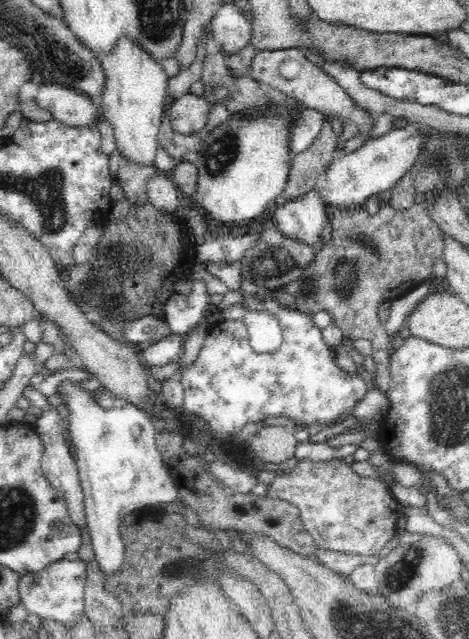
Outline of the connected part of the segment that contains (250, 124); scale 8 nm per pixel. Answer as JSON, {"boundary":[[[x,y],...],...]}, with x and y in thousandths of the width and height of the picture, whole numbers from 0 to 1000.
{"boundary":[[[571,177],[563,186],[520,186],[488,182],[482,192],[463,196],[424,227],[420,250],[420,297],[397,313],[424,324],[443,346],[469,349],[486,357],[525,355],[542,343],[557,343],[580,326],[580,321],[601,302],[618,250],[618,189],[614,177],[588,180]]]}

